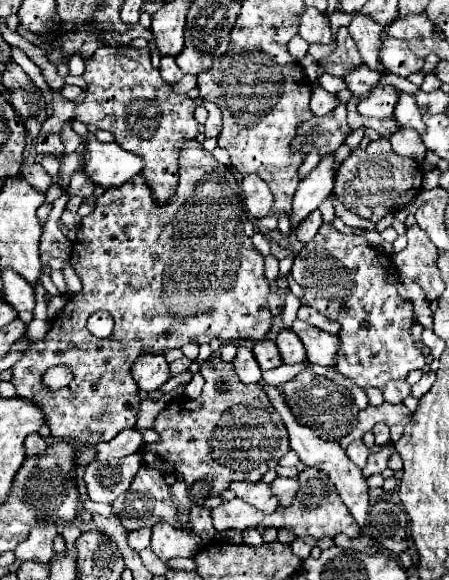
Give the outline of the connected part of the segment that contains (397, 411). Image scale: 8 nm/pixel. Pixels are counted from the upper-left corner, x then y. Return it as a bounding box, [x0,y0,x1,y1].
[340,403,412,449]

